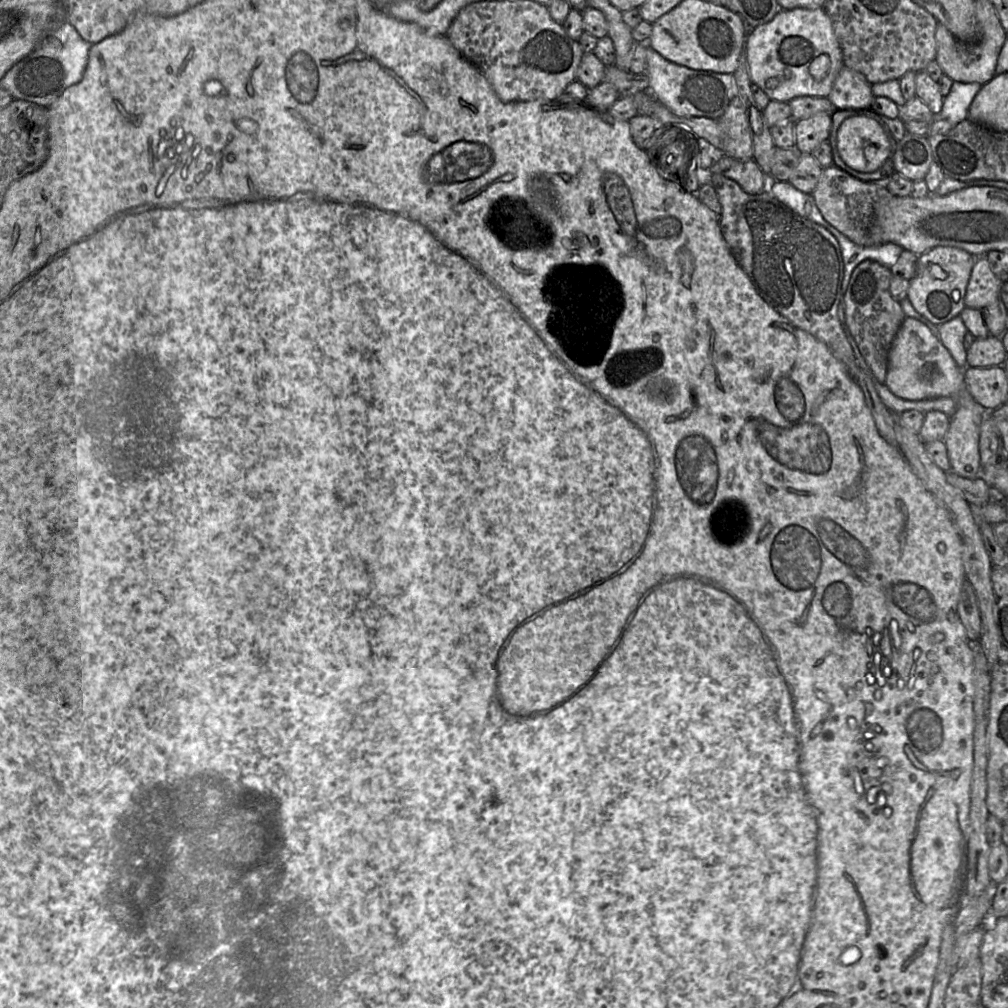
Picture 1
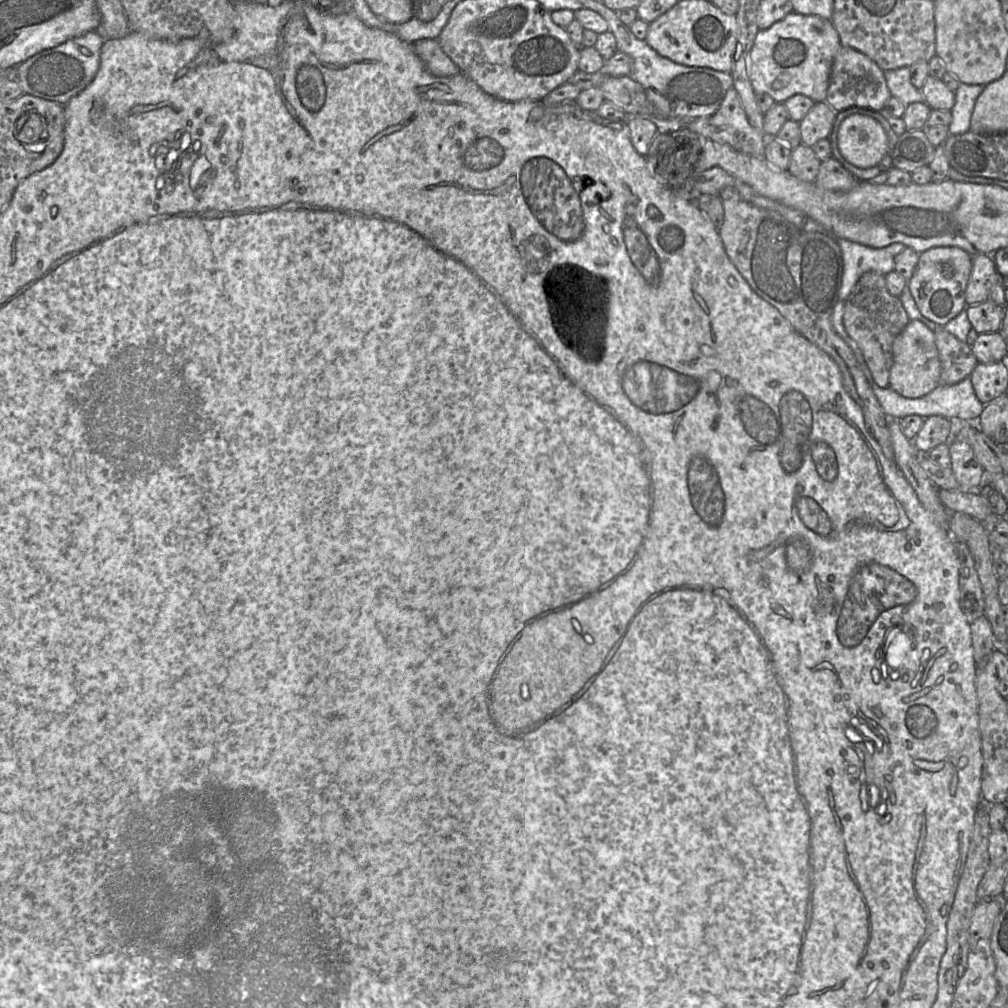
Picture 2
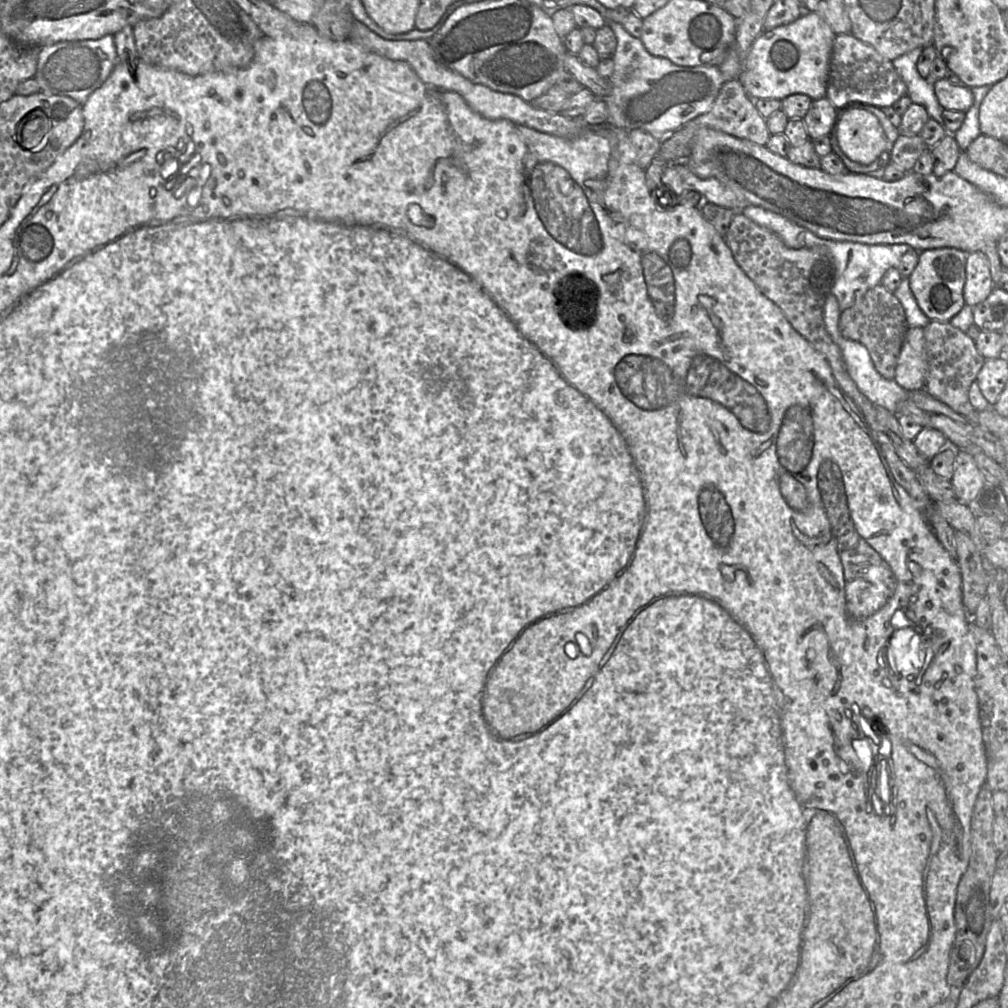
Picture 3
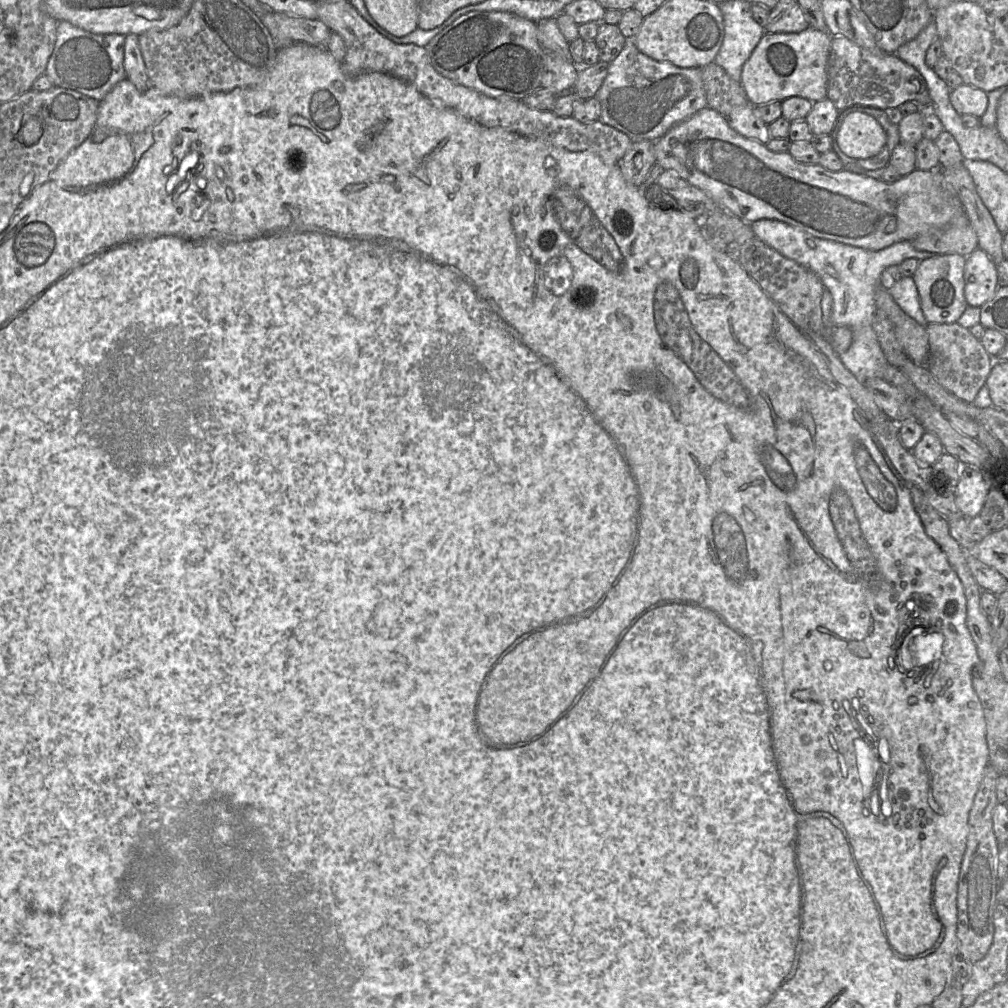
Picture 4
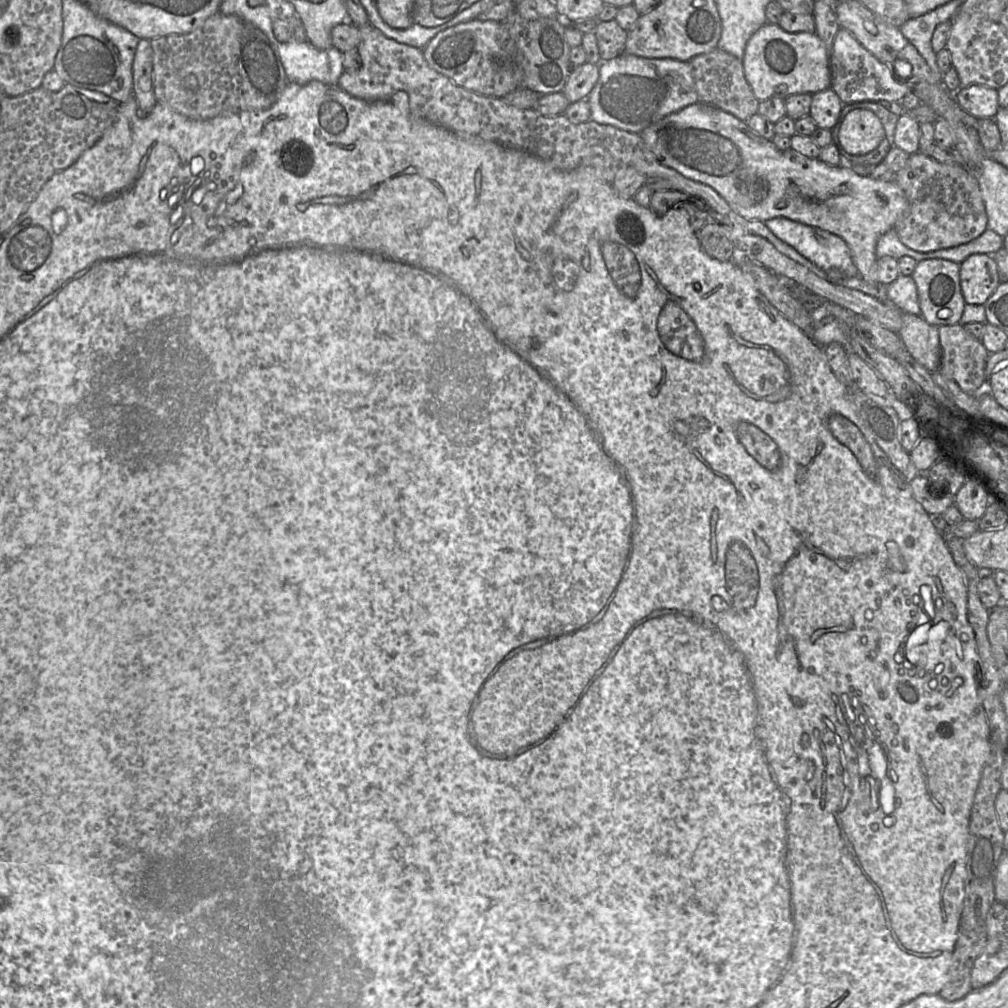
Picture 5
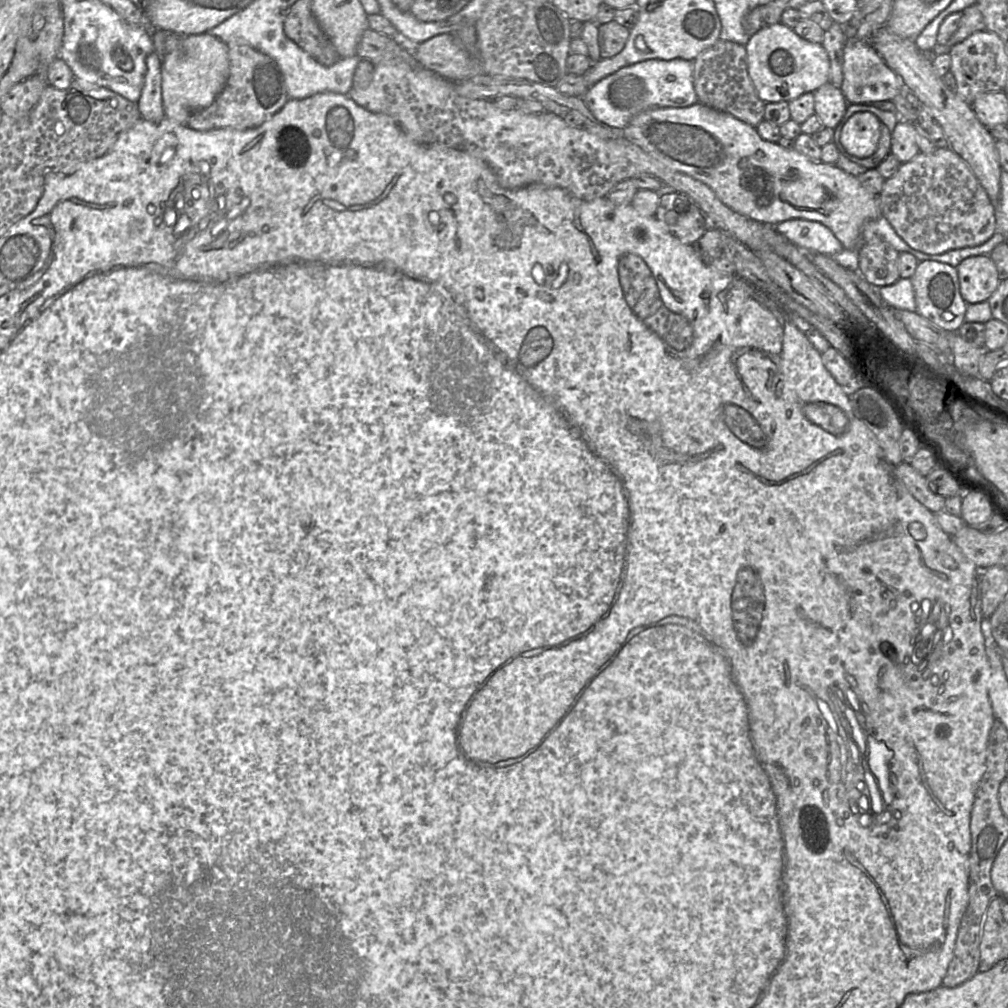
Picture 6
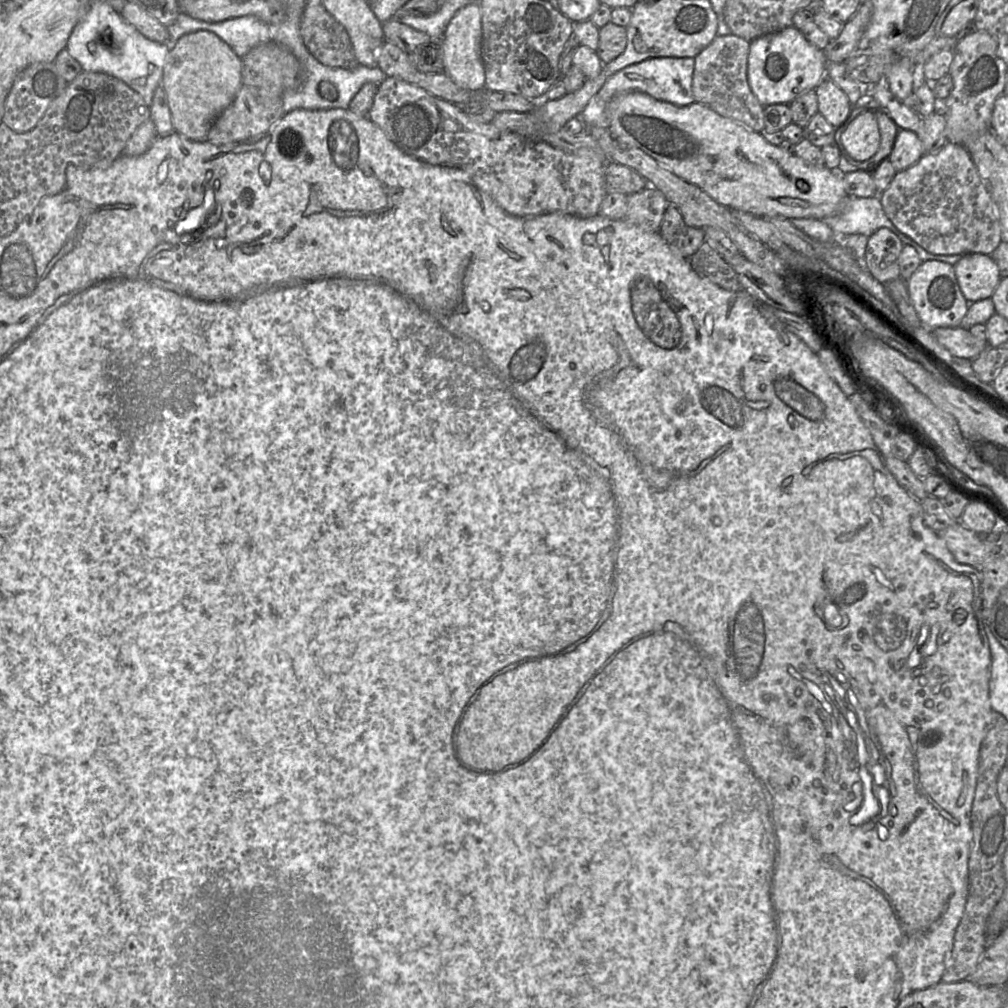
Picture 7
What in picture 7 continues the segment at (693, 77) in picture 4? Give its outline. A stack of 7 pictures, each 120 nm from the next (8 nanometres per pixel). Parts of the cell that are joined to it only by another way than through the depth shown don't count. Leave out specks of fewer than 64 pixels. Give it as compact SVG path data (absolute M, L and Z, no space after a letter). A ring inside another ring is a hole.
M657 57L629 65L612 74L576 117L580 117L586 127L608 128L610 125L607 115L609 102L618 94L633 91L646 93L657 100L670 102L677 106L689 105L696 101L692 91L694 63L695 58L692 57Z

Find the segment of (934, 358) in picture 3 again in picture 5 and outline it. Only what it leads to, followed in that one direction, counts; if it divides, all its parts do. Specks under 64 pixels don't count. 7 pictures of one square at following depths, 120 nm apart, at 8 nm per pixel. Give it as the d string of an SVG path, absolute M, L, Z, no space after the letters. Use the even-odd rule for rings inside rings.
M960 323L938 327L941 346L939 371L946 378L954 380L965 392L981 392L986 386L985 368L989 352L983 343L974 338Z

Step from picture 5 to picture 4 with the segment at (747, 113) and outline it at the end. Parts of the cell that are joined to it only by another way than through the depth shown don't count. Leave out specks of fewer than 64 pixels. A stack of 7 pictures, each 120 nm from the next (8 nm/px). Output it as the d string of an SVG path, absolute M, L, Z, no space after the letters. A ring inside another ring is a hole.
M712 62L704 67L690 67L690 68L701 68L702 79L704 82L704 89L707 99L707 106L717 110L726 118L736 107L744 106L750 102L740 81L733 80L728 75L728 73L721 66L717 65L715 62Z

